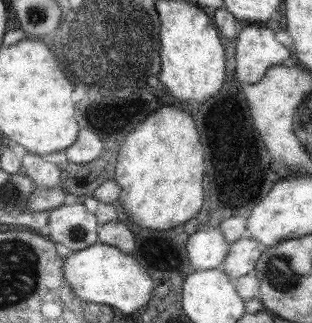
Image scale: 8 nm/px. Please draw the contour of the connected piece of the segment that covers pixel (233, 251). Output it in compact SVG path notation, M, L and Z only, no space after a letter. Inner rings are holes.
M248 237L235 241L222 263L221 269L229 277L236 280L239 277L255 272L258 260L267 247L256 239Z

